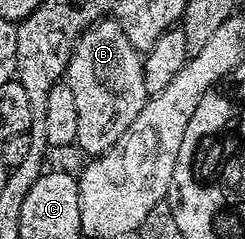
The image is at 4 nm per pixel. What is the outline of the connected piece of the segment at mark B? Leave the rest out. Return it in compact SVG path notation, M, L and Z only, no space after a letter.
M114 17L100 18L93 25L88 26L79 37L79 43L71 53L71 60L67 66L65 81L69 88L73 88L73 97L77 103L77 136L75 137L78 149L83 149L87 156L98 156L121 140L121 136L137 120L137 112L141 112L147 103L148 92L145 88L143 75L144 55L125 36L123 25Z

